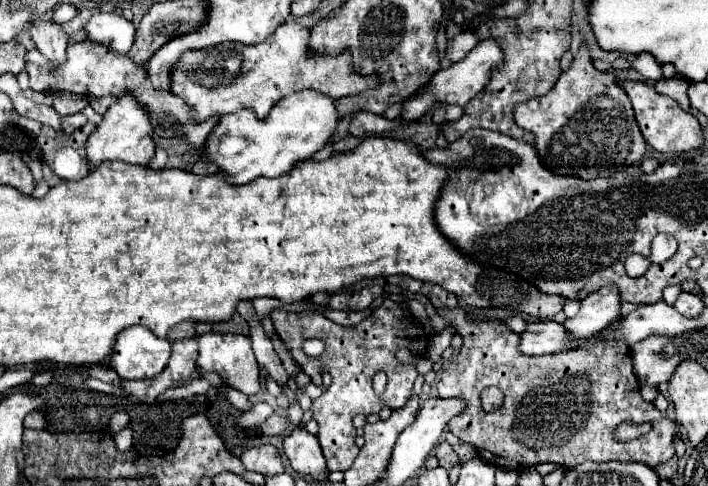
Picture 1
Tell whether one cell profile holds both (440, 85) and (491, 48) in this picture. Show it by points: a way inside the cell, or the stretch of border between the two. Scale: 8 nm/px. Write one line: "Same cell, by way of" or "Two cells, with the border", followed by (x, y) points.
Same cell, by way of (443, 88)

